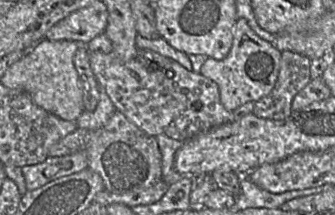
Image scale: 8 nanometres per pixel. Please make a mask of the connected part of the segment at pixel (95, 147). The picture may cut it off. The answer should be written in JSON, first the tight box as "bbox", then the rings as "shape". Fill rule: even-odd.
{"bbox":[49,111,162,194],"shape":[[[118,111],[100,128],[78,128],[65,136],[50,147],[49,157],[78,151],[87,153],[88,169],[101,177],[104,191],[116,194],[141,191],[162,180],[161,153],[156,137],[142,131]]]}

